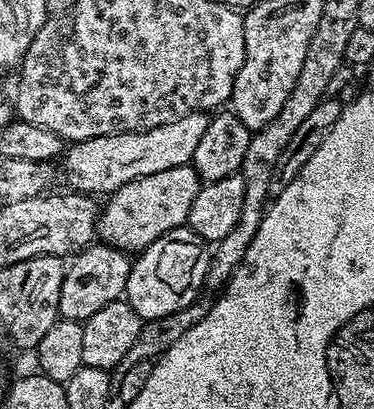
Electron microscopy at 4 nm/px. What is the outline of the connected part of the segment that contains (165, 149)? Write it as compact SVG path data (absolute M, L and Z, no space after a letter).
M204 111L187 112L176 120L154 128L143 128L136 132L112 132L106 136L70 143L63 156L65 172L69 175L68 187L86 194L108 194L135 178L189 164L209 121L210 117Z

